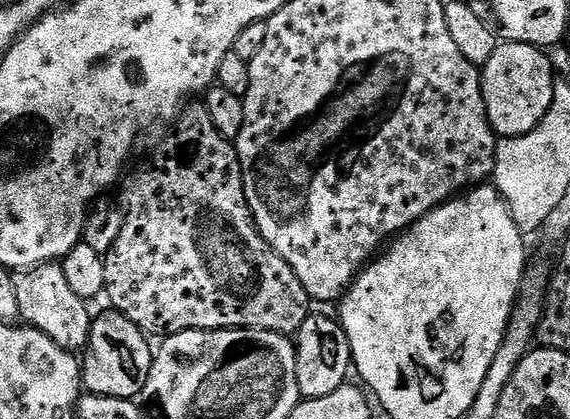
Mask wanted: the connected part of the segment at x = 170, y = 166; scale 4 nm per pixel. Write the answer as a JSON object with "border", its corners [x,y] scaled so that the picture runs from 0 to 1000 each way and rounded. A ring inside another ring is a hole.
{"border":[[[354,241],[335,243],[314,272],[302,310],[305,315],[279,346],[270,382],[258,399],[249,399],[244,408],[235,411],[230,406],[212,430],[214,544],[211,566],[204,566],[204,585],[196,585],[196,594],[182,613],[186,621],[182,704],[184,711],[193,711],[191,730],[218,757],[225,757],[225,766],[237,771],[260,804],[272,804],[270,800],[289,804],[325,790],[409,790],[412,780],[440,780],[458,790],[482,790],[504,804],[514,802],[526,785],[526,776],[533,776],[537,754],[546,749],[547,716],[544,702],[533,690],[533,680],[526,680],[526,661],[519,661],[519,652],[512,652],[512,632],[505,632],[505,623],[498,623],[498,613],[491,613],[491,604],[484,604],[484,594],[477,594],[470,585],[470,575],[463,575],[463,566],[453,554],[453,539],[446,532],[446,513],[439,506],[439,492],[428,461],[425,396],[418,382],[416,348],[389,325],[384,308],[379,308],[361,248]]]}

